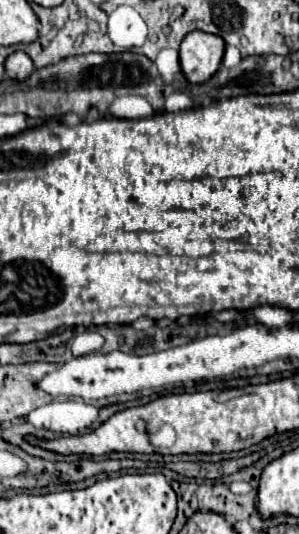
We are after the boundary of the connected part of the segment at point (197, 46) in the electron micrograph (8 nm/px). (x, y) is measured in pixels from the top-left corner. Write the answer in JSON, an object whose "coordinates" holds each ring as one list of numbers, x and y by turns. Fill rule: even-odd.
{"coordinates":[[192,31,180,45,180,65,190,83,208,81,224,57,224,39,204,31]]}

